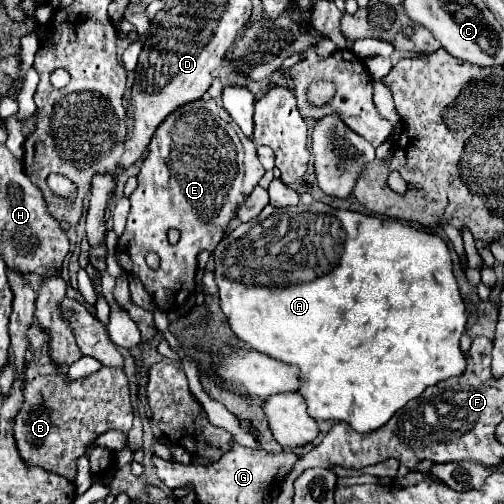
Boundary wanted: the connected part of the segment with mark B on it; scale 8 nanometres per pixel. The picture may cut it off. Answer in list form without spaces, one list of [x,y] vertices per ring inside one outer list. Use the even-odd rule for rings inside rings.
[[[37,322],[29,328],[31,360],[27,362],[27,384],[25,402],[15,418],[15,440],[31,466],[41,466],[67,480],[75,478],[75,458],[85,454],[85,446],[107,430],[131,430],[131,400],[127,376],[121,368],[101,368],[89,378],[67,380],[65,374],[49,358],[47,340],[49,336],[39,328]]]

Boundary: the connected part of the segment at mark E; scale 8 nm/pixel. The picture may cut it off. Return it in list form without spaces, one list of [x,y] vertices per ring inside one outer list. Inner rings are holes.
[[[193,100],[189,104],[183,104],[157,126],[157,132],[149,142],[147,156],[137,176],[139,186],[129,196],[131,212],[127,218],[127,228],[117,244],[119,254],[123,252],[127,258],[117,260],[125,272],[141,278],[143,286],[161,310],[175,310],[191,296],[191,292],[195,290],[193,278],[197,270],[197,254],[201,250],[211,252],[219,244],[229,220],[233,218],[233,212],[237,210],[239,200],[245,200],[249,196],[264,173],[257,157],[257,146],[251,138],[243,136],[231,116],[215,100]],[[169,228],[177,228],[181,232],[181,240],[175,246],[171,246],[167,240]],[[149,252],[155,252],[161,258],[161,266],[157,270],[151,270],[145,262],[145,256]]]

